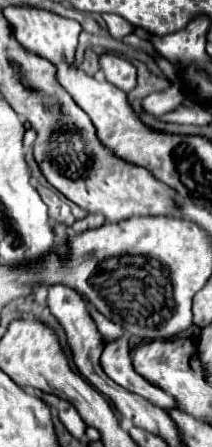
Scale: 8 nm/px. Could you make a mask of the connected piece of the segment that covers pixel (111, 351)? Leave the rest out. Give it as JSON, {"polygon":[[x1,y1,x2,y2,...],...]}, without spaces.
{"polygon":[[122,336,116,342,110,342,104,346,102,352,102,368,104,372,120,386,124,386,130,392,136,392,144,398,148,398,152,404,160,406,160,408,176,408,172,400,172,396,168,396,164,390,154,388,150,382,146,382,144,378,140,378,134,368,132,368,132,360,130,360,130,352,128,352,128,338]]}

